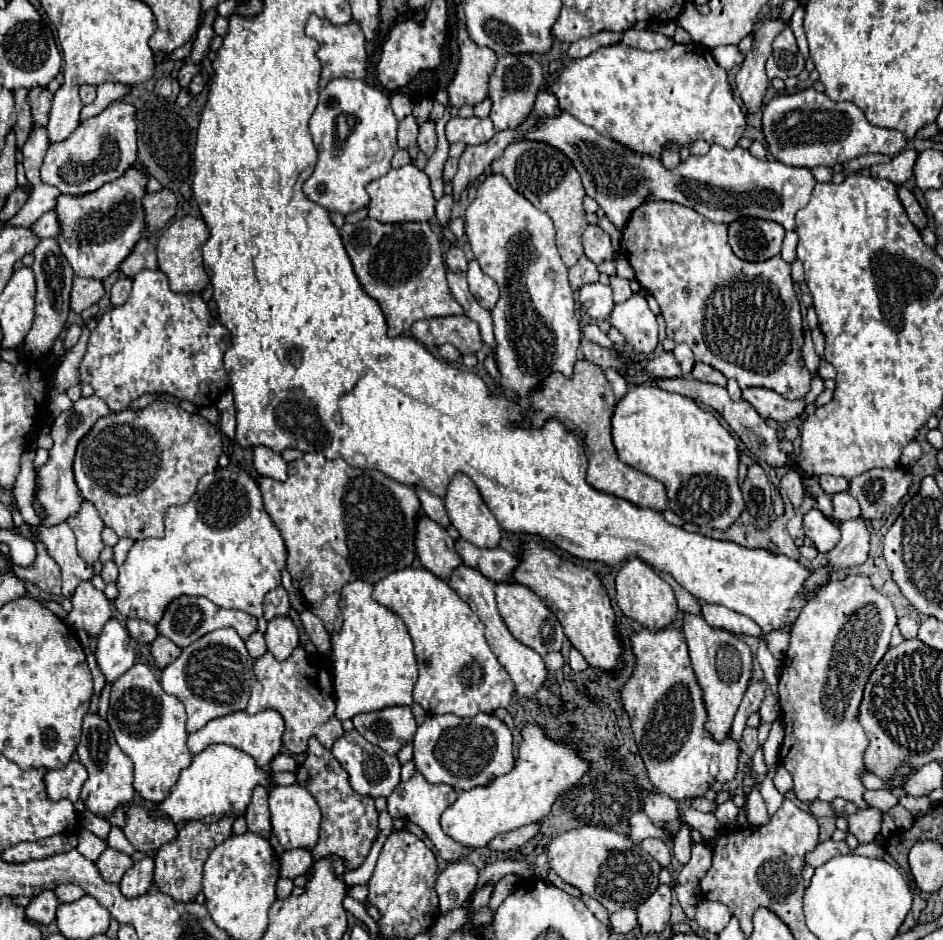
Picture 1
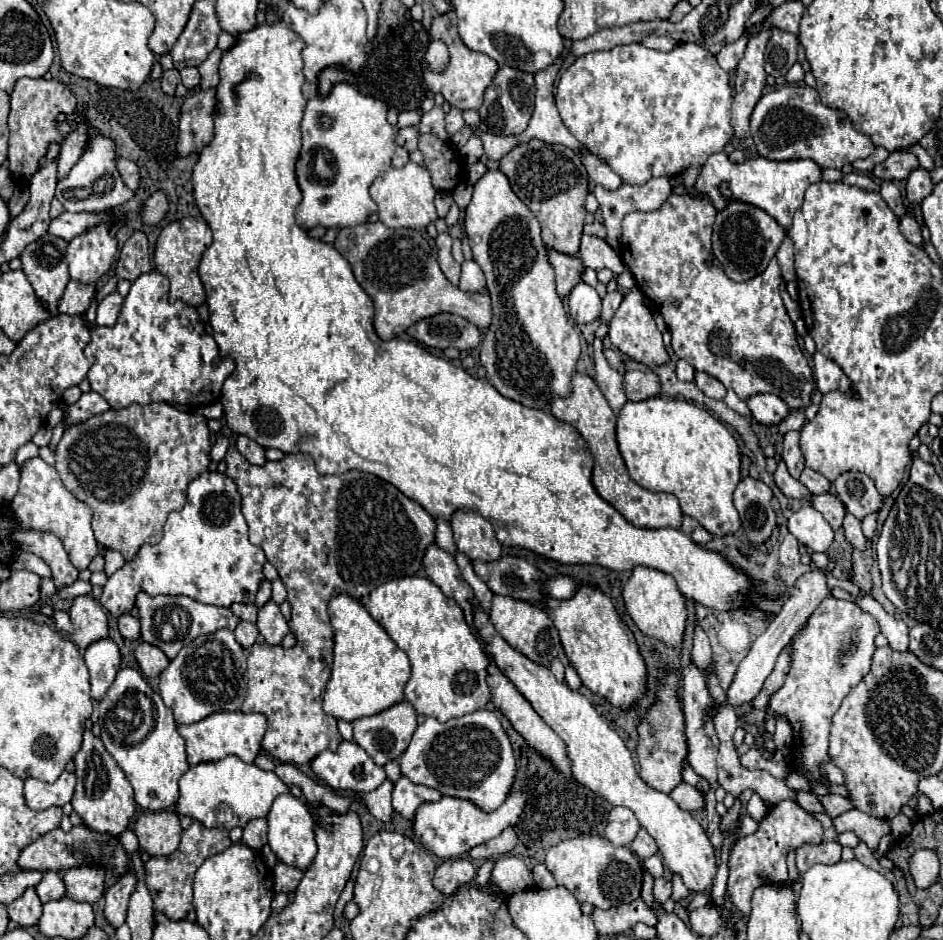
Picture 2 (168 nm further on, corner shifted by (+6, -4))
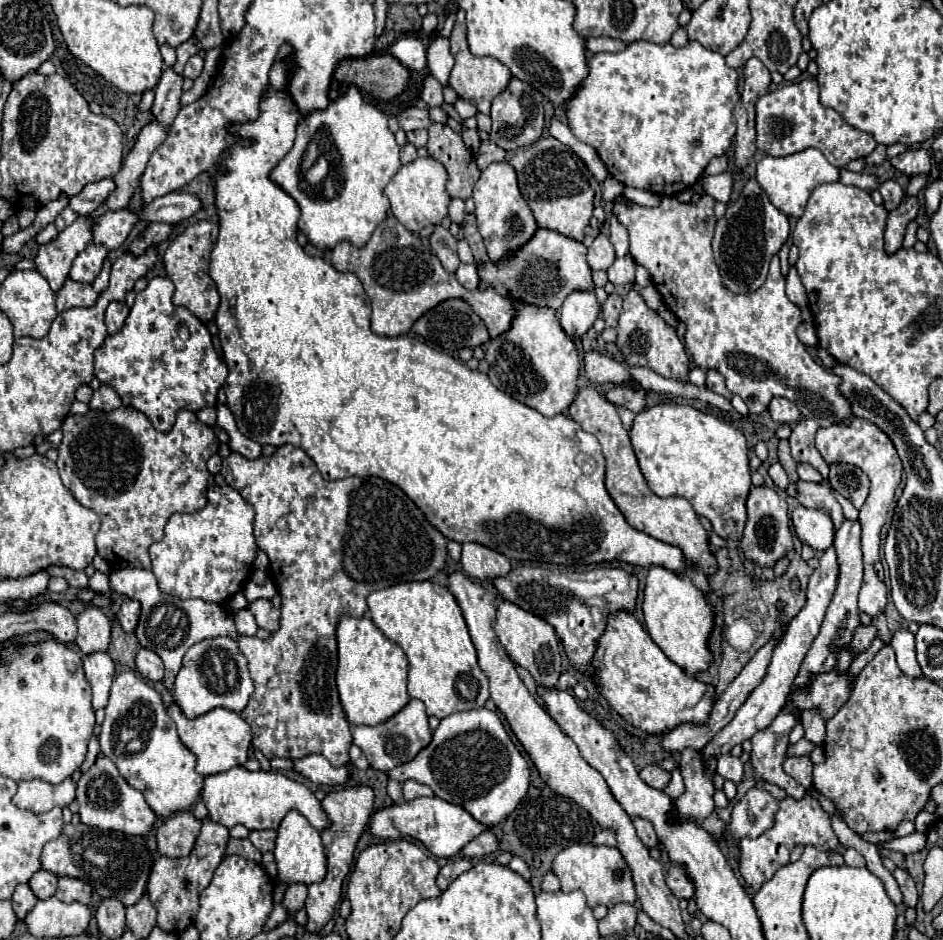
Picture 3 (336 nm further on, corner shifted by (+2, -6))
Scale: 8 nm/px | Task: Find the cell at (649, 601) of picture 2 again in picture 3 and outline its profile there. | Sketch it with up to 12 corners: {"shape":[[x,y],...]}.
{"shape":[[651,567],[647,633],[689,675],[709,667],[713,609],[685,573]]}

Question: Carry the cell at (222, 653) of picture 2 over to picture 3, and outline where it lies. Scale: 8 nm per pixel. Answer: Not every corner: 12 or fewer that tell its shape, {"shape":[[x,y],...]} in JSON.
{"shape":[[231,637],[187,649],[173,703],[185,717],[241,713],[253,693]]}

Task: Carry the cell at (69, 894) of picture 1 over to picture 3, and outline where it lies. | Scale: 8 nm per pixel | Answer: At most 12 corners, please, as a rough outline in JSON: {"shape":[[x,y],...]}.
{"shape":[[39,869],[29,881],[39,899],[57,891],[57,875]]}

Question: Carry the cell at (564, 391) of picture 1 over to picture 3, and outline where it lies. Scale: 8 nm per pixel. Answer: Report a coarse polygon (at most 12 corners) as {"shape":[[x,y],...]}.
{"shape":[[581,387],[567,413],[599,439],[627,523],[717,569],[685,497],[647,487],[615,405]]}

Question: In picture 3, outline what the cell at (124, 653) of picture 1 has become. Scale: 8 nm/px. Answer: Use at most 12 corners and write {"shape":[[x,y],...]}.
{"shape":[[107,651],[83,661],[93,709],[109,701],[115,663]]}

